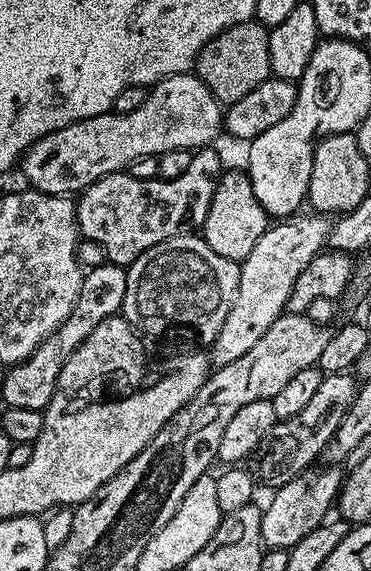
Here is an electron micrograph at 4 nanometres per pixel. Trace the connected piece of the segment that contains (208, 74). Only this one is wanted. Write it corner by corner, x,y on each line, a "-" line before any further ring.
260,22
237,23
224,28
204,45
204,49
200,49
196,60
196,74
204,81
204,85
208,85
208,89
212,89
219,103
229,105
240,101
240,97
252,93
256,85
271,78
268,61
269,36
269,30

